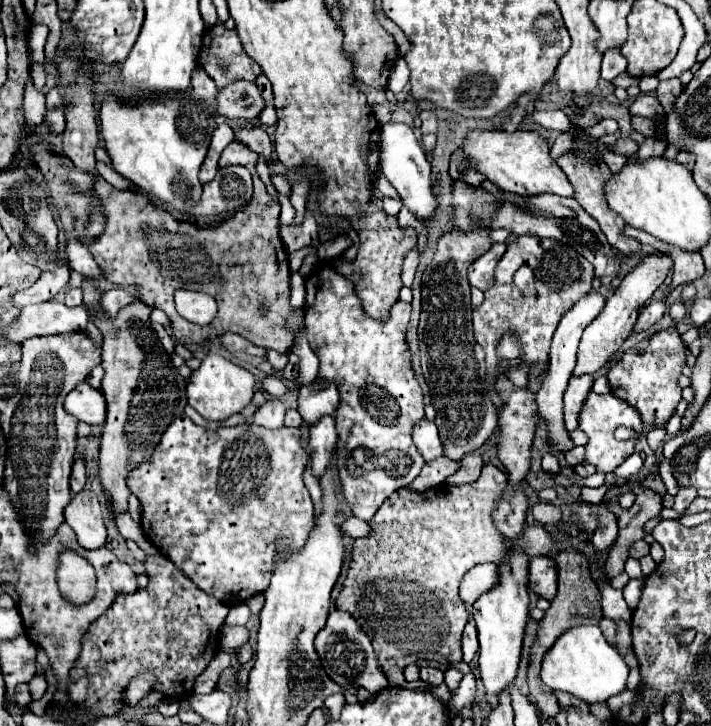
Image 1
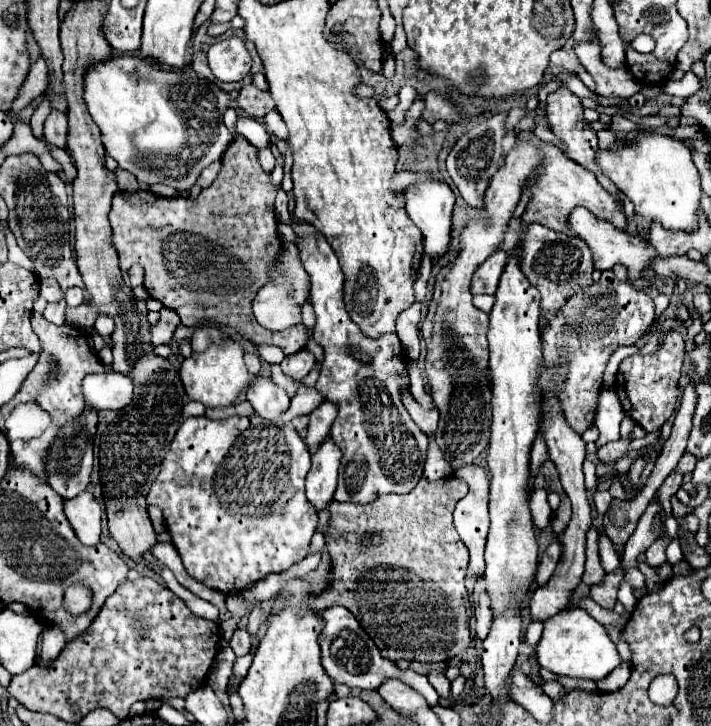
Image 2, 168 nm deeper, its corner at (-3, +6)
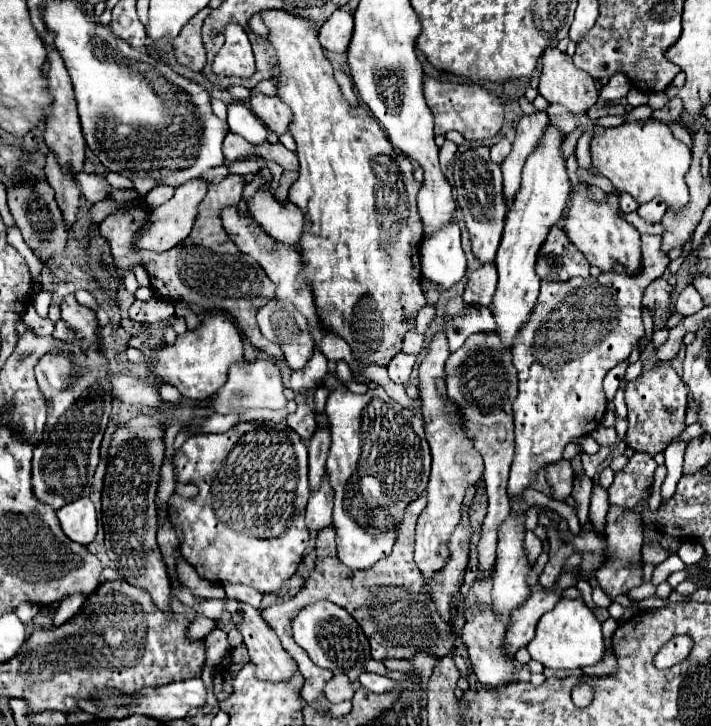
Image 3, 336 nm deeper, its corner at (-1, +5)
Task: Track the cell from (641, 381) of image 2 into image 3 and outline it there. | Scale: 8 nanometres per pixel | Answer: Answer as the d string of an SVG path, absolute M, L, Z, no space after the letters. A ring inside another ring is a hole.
M656 365L642 373L638 379L626 385L626 407L628 407L628 433L626 443L638 453L656 455L662 453L684 429L686 429L686 407L688 389L670 365Z

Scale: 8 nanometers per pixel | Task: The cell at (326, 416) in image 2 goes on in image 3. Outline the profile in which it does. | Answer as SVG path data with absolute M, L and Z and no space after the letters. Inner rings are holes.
M318 429L308 441L308 455L310 455L310 489L316 491L322 485L326 459L330 451L330 429Z

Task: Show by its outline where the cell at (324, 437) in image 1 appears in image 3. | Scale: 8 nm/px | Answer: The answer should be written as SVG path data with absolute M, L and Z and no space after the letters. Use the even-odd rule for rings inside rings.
M328 475L322 481L322 487L310 495L306 507L306 527L320 531L332 525L332 487L328 485Z

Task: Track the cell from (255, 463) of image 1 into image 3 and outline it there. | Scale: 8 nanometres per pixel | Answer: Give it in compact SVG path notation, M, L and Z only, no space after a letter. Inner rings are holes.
M240 421L232 429L228 429L226 433L220 433L220 435L192 435L192 437L188 437L184 441L184 445L176 451L174 463L178 467L180 481L182 483L194 483L200 489L200 493L194 499L182 499L180 495L172 495L172 499L170 499L170 507L172 507L170 517L172 517L172 523L176 527L180 527L182 533L184 533L184 543L182 543L182 555L184 555L184 559L190 565L194 565L194 569L204 579L208 579L208 581L212 581L216 585L246 583L246 585L256 587L260 593L272 593L272 595L276 595L282 589L284 581L290 579L296 573L298 563L302 559L302 553L304 553L304 549L308 545L308 529L306 529L306 523L304 523L304 511L306 511L306 503L308 503L308 497L310 497L306 443L296 433L292 433L292 429L288 429L288 425L284 425L284 423Z

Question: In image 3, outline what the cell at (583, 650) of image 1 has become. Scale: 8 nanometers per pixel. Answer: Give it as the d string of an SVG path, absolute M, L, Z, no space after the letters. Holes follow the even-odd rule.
M560 599L556 607L544 613L536 625L536 637L528 643L532 659L550 669L582 669L594 665L604 655L604 637L600 621L582 599Z

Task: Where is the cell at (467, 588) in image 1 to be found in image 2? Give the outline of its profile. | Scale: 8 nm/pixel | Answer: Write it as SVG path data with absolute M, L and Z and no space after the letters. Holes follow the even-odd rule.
M466 464L458 470L454 470L454 476L464 480L470 486L470 492L456 504L454 510L454 526L460 534L460 538L466 542L466 548L470 550L470 564L468 564L468 576L470 578L480 578L484 572L484 546L490 526L489 517L489 480L486 478L486 468L478 464Z

